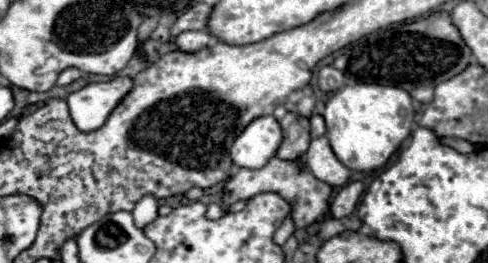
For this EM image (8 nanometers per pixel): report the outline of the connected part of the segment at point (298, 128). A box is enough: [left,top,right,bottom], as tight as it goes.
[277,112,309,160]

